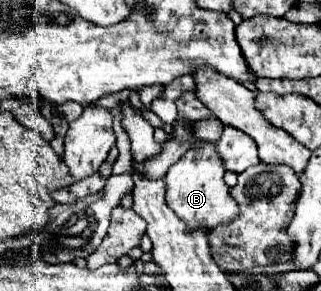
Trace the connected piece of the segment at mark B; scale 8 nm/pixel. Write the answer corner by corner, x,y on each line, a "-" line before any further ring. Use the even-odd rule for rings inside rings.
180,121
174,125
172,135
180,143
192,143
192,147
172,165
164,177
166,181
166,203
168,207
186,221
188,227
208,227
230,223
238,215
236,201
230,195
230,187
224,183
224,163
216,155
216,143
202,143
192,135
192,121

